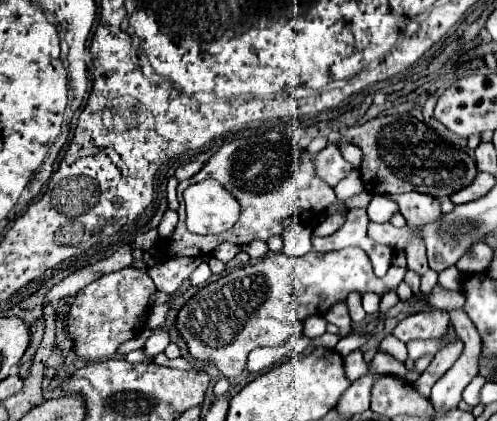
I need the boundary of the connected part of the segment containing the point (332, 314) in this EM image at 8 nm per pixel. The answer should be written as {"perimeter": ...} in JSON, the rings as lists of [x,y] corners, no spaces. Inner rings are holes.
{"perimeter":[[[339,300],[335,302],[325,314],[323,318],[331,324],[335,324],[339,328],[339,336],[347,336],[351,332],[351,318],[349,318],[349,308],[347,308],[347,302],[345,300]]]}

